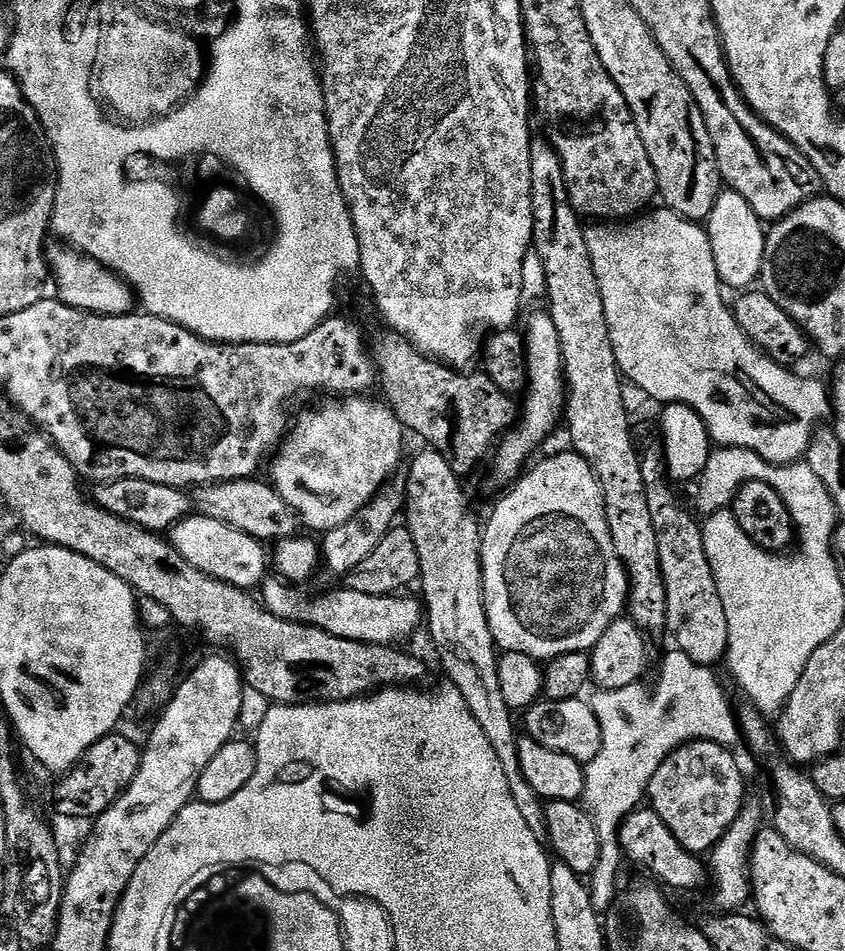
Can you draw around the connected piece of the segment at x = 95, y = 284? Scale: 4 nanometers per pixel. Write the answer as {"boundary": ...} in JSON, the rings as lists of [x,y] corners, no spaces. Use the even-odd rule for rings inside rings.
{"boundary":[[[59,246],[47,253],[50,276],[56,280],[55,295],[64,304],[83,312],[97,312],[99,316],[127,316],[133,311],[134,292],[120,276],[95,258],[71,247]]]}

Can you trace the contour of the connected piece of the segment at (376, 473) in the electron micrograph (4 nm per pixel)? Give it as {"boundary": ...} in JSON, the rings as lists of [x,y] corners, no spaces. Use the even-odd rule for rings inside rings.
{"boundary":[[[345,396],[324,398],[317,408],[308,408],[300,417],[291,421],[279,448],[271,457],[272,478],[270,484],[285,500],[296,516],[316,531],[329,532],[334,526],[342,526],[362,506],[369,504],[389,483],[388,475],[400,464],[404,452],[406,429],[393,409],[383,403],[376,404],[372,396]]]}

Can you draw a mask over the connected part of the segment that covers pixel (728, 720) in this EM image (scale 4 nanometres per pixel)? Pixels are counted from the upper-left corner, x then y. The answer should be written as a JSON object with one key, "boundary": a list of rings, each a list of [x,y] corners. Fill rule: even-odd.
{"boundary":[[[672,650],[660,668],[660,681],[653,686],[652,692],[643,688],[643,683],[633,683],[625,688],[612,691],[598,690],[590,696],[594,714],[601,724],[601,750],[598,756],[584,764],[584,794],[582,806],[599,831],[602,840],[607,839],[610,847],[617,849],[617,831],[627,815],[631,814],[645,801],[647,790],[655,772],[666,762],[672,752],[694,740],[712,740],[714,743],[732,746],[741,739],[741,730],[733,709],[728,709],[728,700],[716,681],[711,667],[695,664],[685,652]]]}

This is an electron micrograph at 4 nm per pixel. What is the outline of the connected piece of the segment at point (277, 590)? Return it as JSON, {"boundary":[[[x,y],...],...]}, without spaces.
{"boundary":[[[272,574],[263,581],[264,596],[262,603],[278,618],[289,620],[295,624],[309,624],[315,628],[326,630],[326,634],[334,634],[334,638],[346,638],[354,642],[367,644],[399,645],[416,627],[422,624],[422,604],[408,594],[387,596],[371,596],[362,594],[345,586],[339,586],[333,592],[324,592],[321,596],[311,596],[308,592],[299,592],[279,575]]]}

